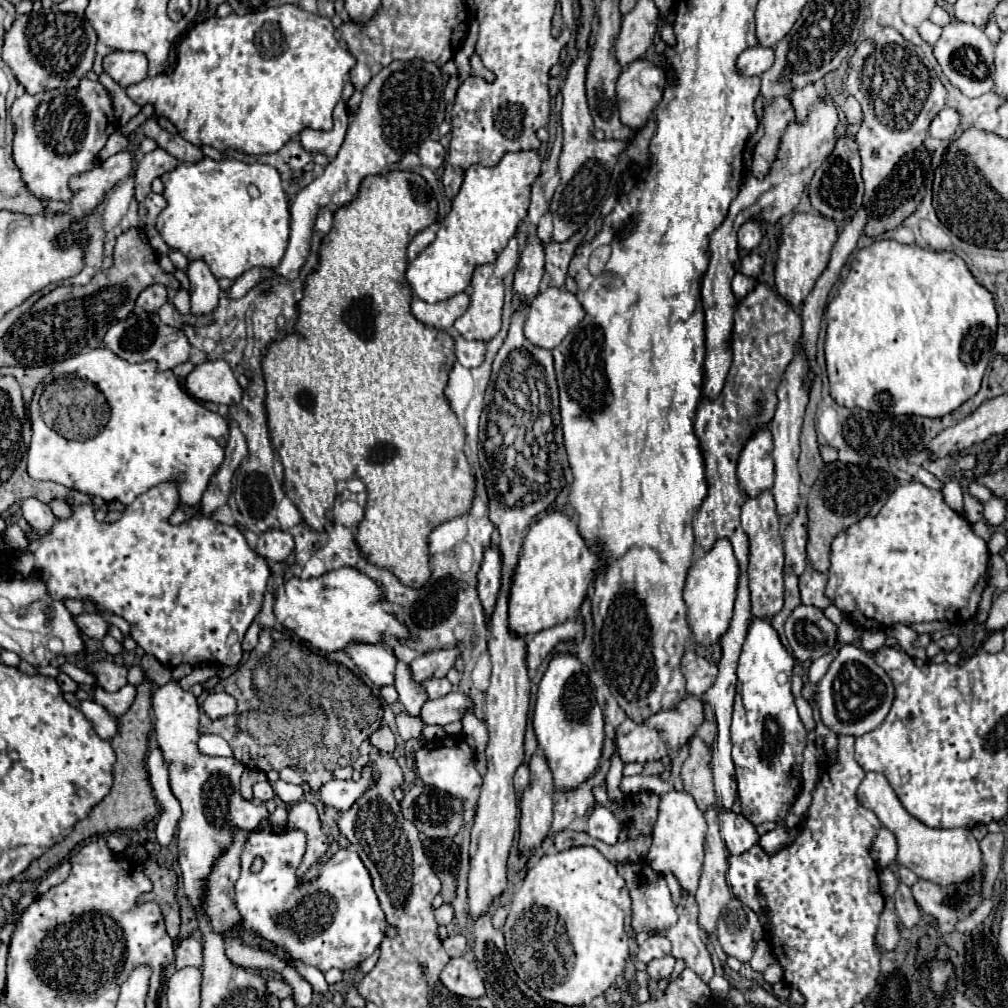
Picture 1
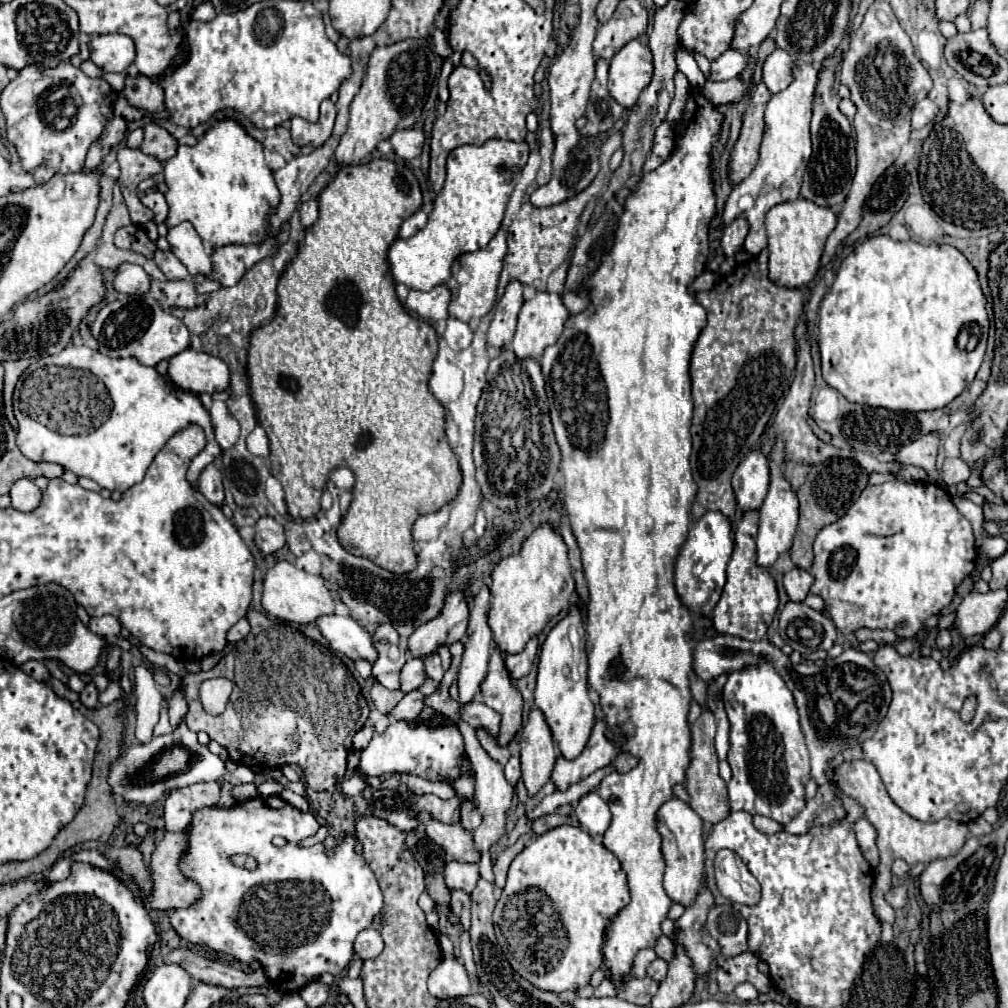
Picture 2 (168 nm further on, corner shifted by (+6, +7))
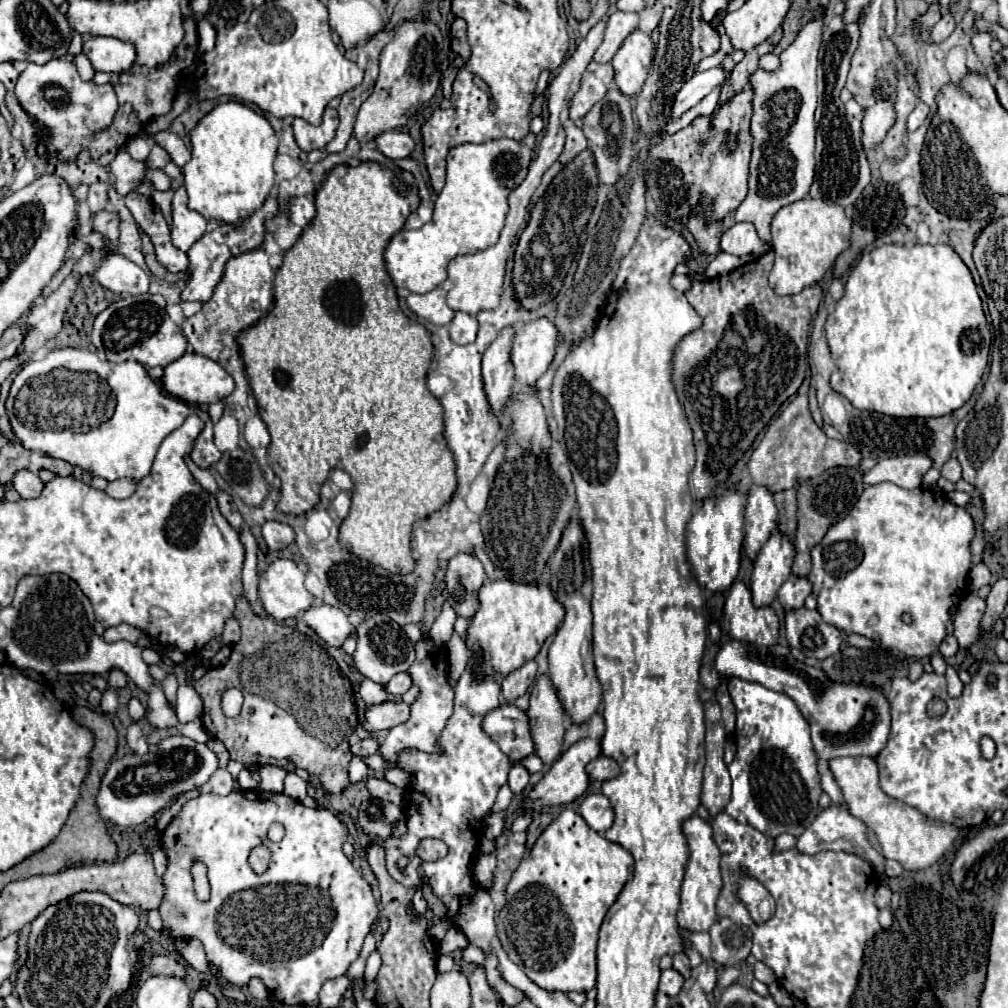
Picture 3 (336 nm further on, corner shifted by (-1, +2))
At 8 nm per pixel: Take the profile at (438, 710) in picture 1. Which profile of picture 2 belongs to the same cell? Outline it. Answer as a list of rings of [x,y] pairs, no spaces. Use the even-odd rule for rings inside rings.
[[[409,691],[401,703],[391,711],[393,719],[403,719],[403,721],[415,721],[423,711],[423,693],[421,691]]]

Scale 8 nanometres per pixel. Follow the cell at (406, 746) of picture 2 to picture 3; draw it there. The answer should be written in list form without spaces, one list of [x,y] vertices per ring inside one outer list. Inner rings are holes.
[[[422,636],[416,644],[416,660],[408,668],[408,676],[412,678],[412,684],[420,690],[420,696],[410,706],[410,718],[404,724],[394,726],[388,736],[382,740],[380,754],[384,760],[390,762],[390,766],[396,766],[396,756],[404,748],[416,748],[422,752],[434,752],[436,750],[436,736],[440,734],[440,728],[444,728],[448,716],[452,716],[452,700],[454,700],[454,688],[448,682],[448,654],[440,652],[442,648],[436,646],[436,642],[430,636]]]

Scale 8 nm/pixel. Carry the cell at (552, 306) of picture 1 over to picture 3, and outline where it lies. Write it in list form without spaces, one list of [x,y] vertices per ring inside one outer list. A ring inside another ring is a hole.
[[[544,318],[528,322],[514,336],[510,362],[520,386],[532,386],[550,366],[558,344],[556,326]]]

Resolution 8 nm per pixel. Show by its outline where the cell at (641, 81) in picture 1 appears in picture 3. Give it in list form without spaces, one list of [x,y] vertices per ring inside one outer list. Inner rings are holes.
[[[640,28],[632,30],[612,58],[614,82],[626,96],[640,94],[654,60],[654,42]]]

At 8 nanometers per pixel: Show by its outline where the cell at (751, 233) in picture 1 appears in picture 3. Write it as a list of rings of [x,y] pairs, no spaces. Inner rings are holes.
[[[744,222],[744,224],[734,224],[730,226],[722,238],[720,238],[720,248],[724,252],[730,252],[730,254],[736,254],[736,256],[746,256],[746,254],[752,254],[752,256],[762,256],[764,252],[772,250],[772,244],[770,242],[764,242],[758,238],[756,230],[752,224]]]

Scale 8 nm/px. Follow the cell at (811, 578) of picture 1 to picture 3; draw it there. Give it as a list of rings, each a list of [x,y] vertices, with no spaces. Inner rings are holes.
[[[790,576],[782,584],[782,588],[778,592],[778,600],[780,600],[782,608],[788,612],[788,610],[794,610],[794,608],[802,608],[804,600],[810,592],[812,592],[812,584],[808,582],[808,578]]]

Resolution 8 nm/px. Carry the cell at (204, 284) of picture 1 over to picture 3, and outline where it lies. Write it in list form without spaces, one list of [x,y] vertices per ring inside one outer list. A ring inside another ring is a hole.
[[[180,186],[172,196],[172,244],[184,252],[206,232],[206,218],[200,212],[190,210],[186,202],[188,202],[186,190]]]

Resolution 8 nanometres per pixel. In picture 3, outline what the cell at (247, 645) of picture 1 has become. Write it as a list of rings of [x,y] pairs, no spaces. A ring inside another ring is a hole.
[[[228,618],[226,624],[224,624],[224,632],[222,632],[222,638],[224,638],[224,644],[226,646],[232,646],[240,640],[240,626],[234,618]]]

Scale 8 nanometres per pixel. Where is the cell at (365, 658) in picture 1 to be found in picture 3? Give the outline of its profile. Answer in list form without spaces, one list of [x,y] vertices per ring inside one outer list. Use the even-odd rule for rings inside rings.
[[[314,604],[302,612],[302,620],[310,626],[328,646],[342,646],[348,636],[356,636],[356,628],[348,622],[348,616],[330,604]]]

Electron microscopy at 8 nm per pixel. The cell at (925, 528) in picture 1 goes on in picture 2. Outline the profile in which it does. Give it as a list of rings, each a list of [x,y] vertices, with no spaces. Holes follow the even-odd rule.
[[[891,479],[883,485],[867,485],[845,517],[819,531],[813,551],[815,561],[809,571],[815,583],[811,593],[825,599],[825,611],[829,611],[837,629],[845,635],[859,627],[869,627],[891,629],[899,637],[913,637],[921,631],[927,617],[949,607],[957,587],[975,571],[977,561],[971,523],[955,509],[949,493],[935,483],[907,483],[901,479]]]

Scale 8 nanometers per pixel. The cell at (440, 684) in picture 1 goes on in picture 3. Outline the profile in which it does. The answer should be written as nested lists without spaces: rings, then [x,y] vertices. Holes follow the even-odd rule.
[[[402,672],[402,674],[396,674],[396,676],[384,686],[384,690],[390,692],[390,694],[400,696],[400,694],[404,694],[410,686],[412,686],[412,680],[408,680],[408,674]]]

